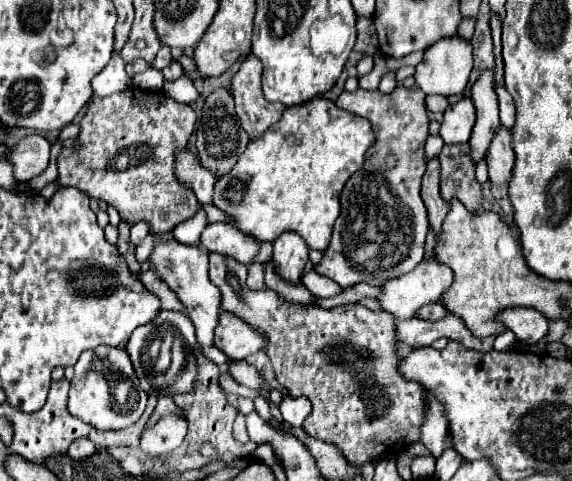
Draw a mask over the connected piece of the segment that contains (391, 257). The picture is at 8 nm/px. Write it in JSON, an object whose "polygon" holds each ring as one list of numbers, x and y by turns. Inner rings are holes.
{"polygon":[[396,87,392,93,384,95,378,89,366,91,358,89,354,93,342,91,336,99,336,105,344,111,356,113,366,117,372,123,372,129,376,133,376,145,368,151,364,167,350,177,346,183,342,195,340,195,340,217,336,219,332,241,328,249,324,251,324,257,320,265,314,269,320,275,330,277,336,281,342,289,352,287,354,283,370,283,370,285,382,285,398,275,404,275,406,271,412,271,422,259,424,259,424,241,428,233,428,219,426,219,426,207,420,199,420,179,426,171,426,159,424,159,424,143,428,139,428,115,424,107,424,93,418,87,406,89],[390,157,396,157,392,163],[368,263,374,263,370,269]]}

